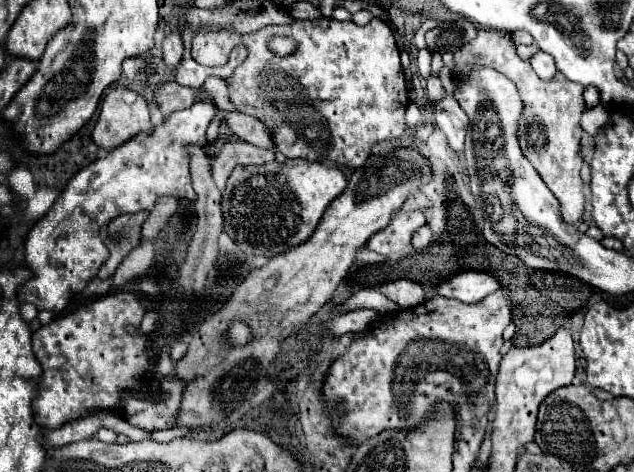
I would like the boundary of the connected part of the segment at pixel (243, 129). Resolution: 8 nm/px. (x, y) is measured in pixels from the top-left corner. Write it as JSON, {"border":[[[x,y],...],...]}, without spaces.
{"border":[[[215,107],[215,113],[223,113],[223,123],[229,125],[229,129],[241,137],[243,141],[257,145],[257,147],[265,147],[265,149],[273,149],[273,141],[271,141],[271,133],[267,131],[267,127],[249,115],[243,115],[239,111],[221,111],[219,107]]]}

